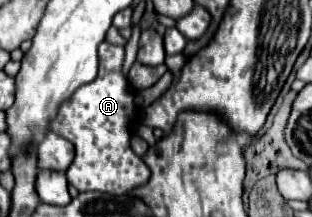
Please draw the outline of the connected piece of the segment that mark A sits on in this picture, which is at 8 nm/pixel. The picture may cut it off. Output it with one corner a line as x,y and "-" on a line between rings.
101,42
97,78
83,88
77,88
75,94
61,104
59,114
51,122
51,132
63,136
75,146
75,160
65,174
69,184
79,192
97,190
119,196
149,180
147,164
129,146
129,126
137,114
137,106
129,92
129,84
121,74
123,54
123,46

